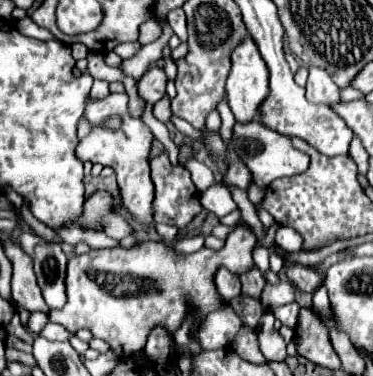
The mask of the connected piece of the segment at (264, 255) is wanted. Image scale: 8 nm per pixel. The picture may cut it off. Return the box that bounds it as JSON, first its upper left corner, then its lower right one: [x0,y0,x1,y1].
[253,247,269,275]

